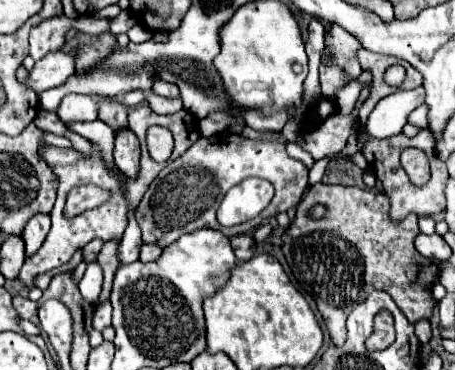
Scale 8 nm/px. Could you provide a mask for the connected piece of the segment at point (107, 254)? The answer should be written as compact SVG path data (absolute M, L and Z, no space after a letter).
M105 242L101 252L97 254L97 264L103 270L105 282L103 282L103 292L101 292L101 300L109 298L111 294L111 282L115 278L115 272L119 268L119 260L117 260L117 242Z

